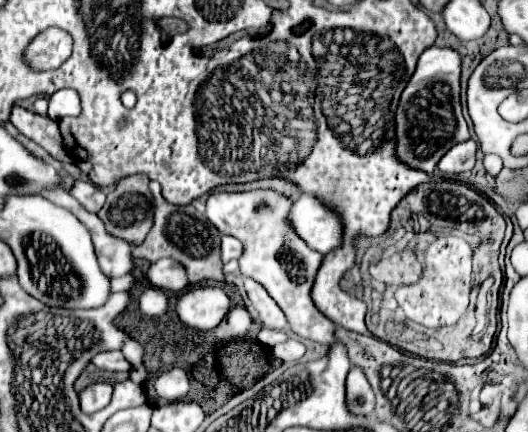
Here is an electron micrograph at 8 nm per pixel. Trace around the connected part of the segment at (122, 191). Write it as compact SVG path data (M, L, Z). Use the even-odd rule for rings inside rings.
M130 176L130 178L120 180L120 184L116 184L116 188L108 194L106 204L102 206L98 216L110 234L124 238L128 242L140 244L146 238L146 234L150 232L150 226L154 224L154 200L148 190L148 178Z

